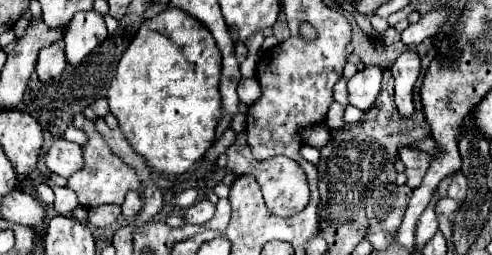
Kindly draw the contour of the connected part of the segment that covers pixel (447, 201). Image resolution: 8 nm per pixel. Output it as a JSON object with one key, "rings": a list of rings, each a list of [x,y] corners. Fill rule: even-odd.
{"rings":[[[443,198],[443,200],[439,200],[439,204],[437,204],[437,214],[451,214],[451,212],[455,212],[457,208],[461,206],[461,200],[453,200],[453,198]]]}

